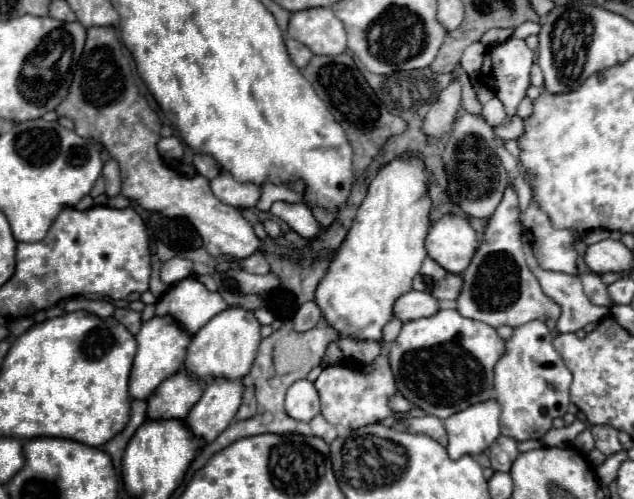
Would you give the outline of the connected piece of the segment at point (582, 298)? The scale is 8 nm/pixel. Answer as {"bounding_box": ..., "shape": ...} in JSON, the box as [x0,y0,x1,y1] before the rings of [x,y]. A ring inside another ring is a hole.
{"bounding_box":[525,238,609,334],"shape":[[[525,238],[525,254],[527,254],[527,264],[539,278],[543,292],[561,306],[561,318],[557,320],[557,330],[561,334],[577,332],[585,328],[589,322],[599,322],[609,314],[609,308],[599,308],[587,300],[581,280],[577,276],[541,270],[537,266],[537,260],[533,258],[527,238]]]}

